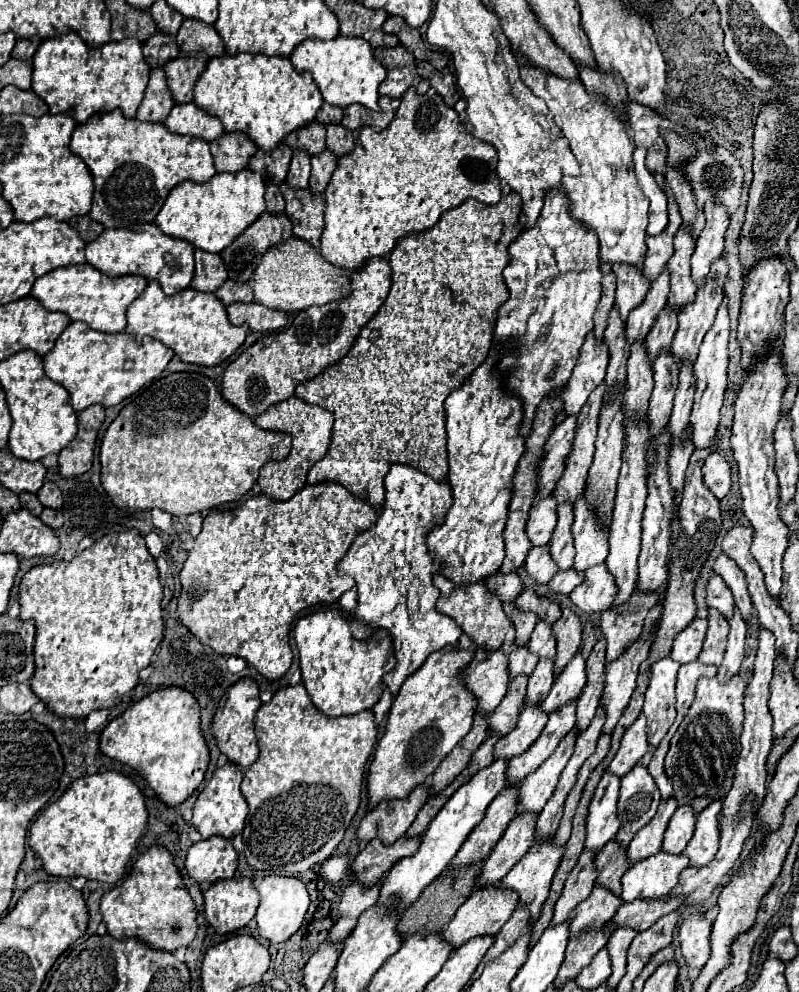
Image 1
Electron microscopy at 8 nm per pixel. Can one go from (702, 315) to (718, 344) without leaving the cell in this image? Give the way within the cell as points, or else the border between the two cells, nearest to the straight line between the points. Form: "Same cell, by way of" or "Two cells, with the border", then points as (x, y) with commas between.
Two cells, with the border (693, 361), (696, 361), (700, 346), (704, 341), (704, 336), (712, 327), (718, 308), (722, 305), (723, 299), (725, 297)

